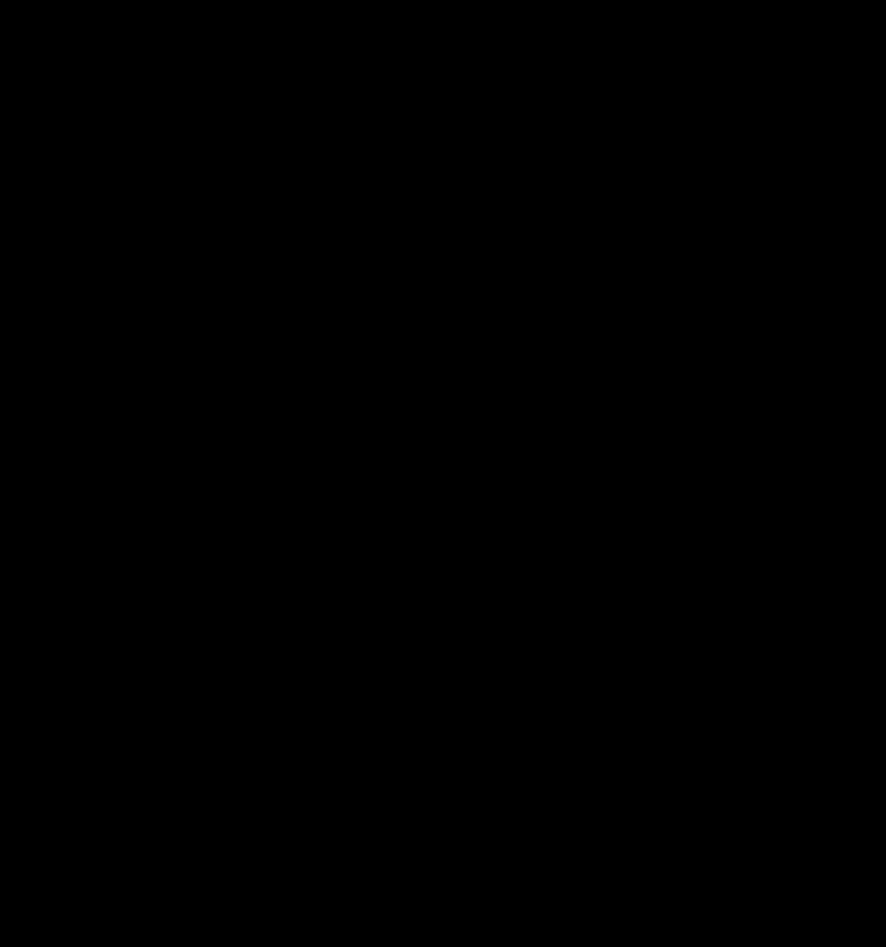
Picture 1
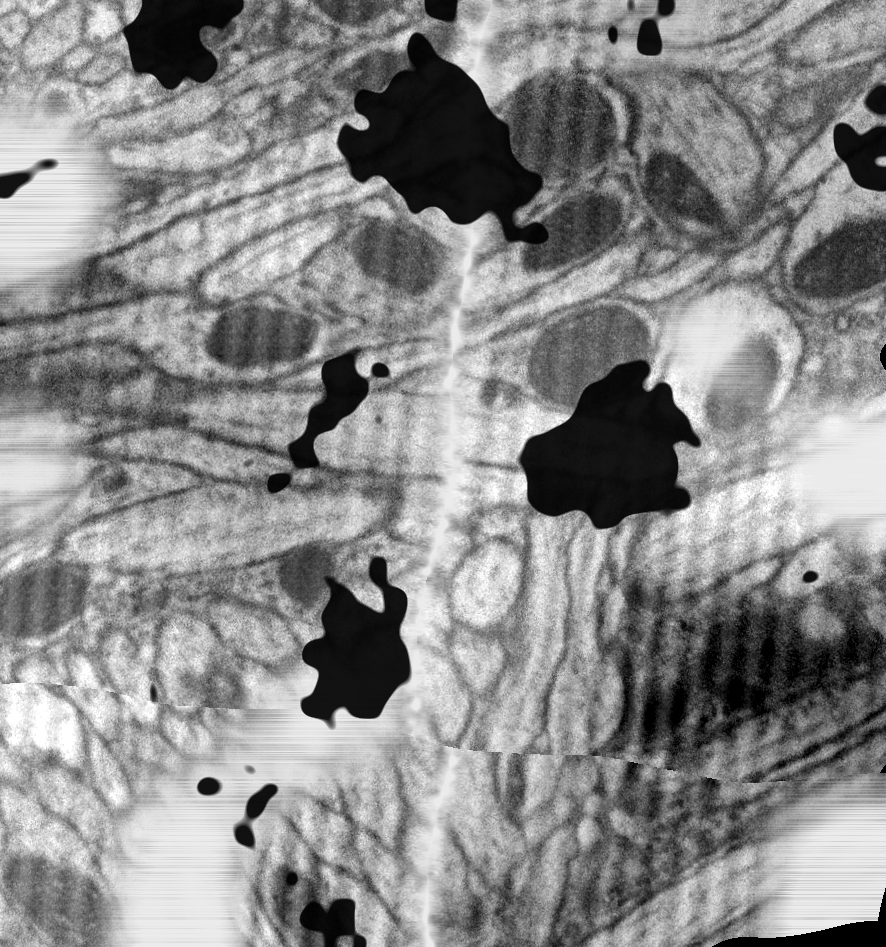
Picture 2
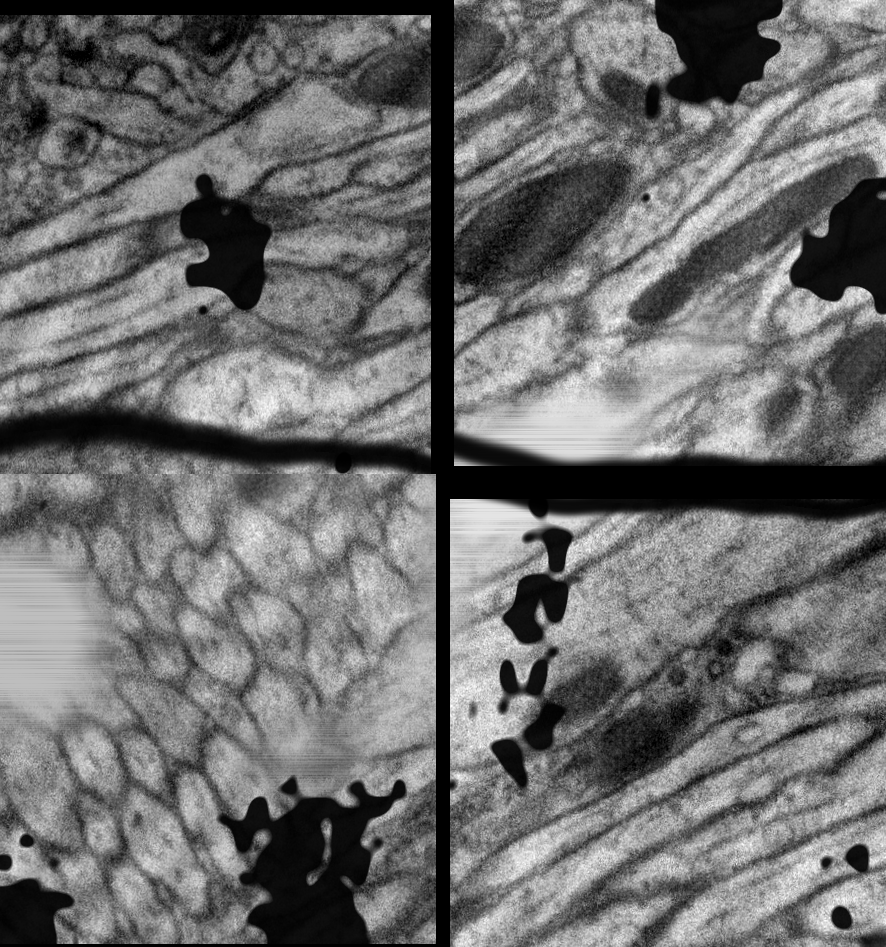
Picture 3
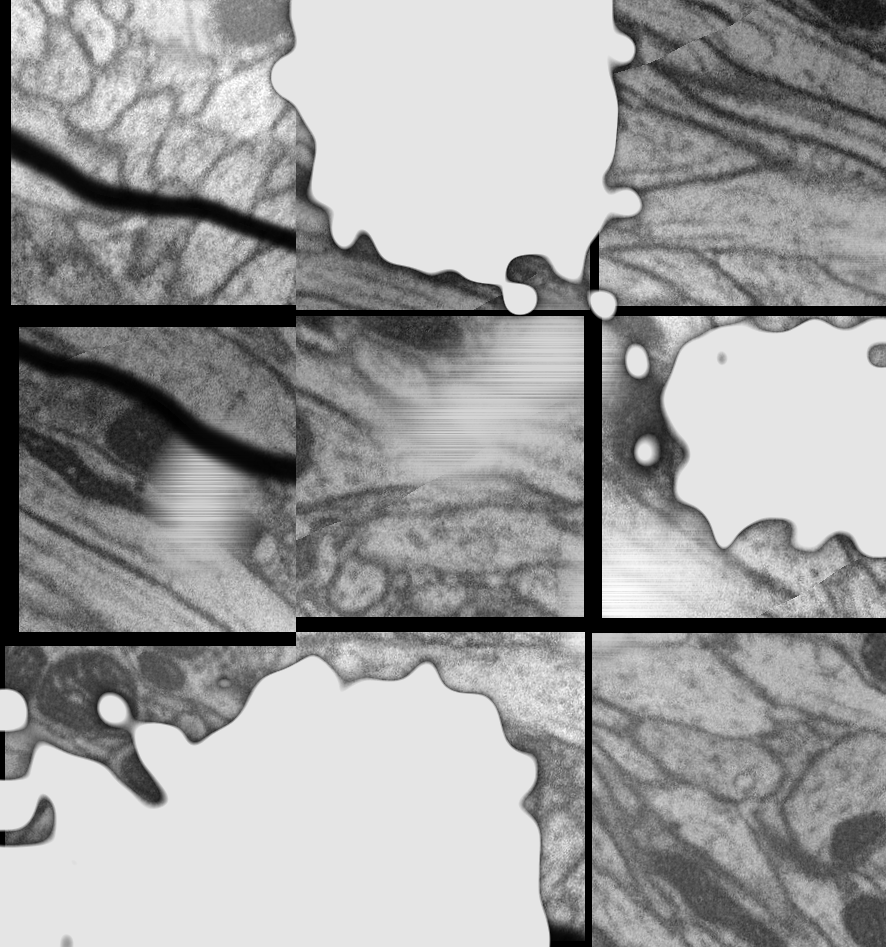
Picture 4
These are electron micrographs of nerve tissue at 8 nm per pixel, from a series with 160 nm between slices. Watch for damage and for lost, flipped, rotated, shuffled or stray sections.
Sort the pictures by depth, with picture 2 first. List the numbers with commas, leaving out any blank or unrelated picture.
2, 4, 3

